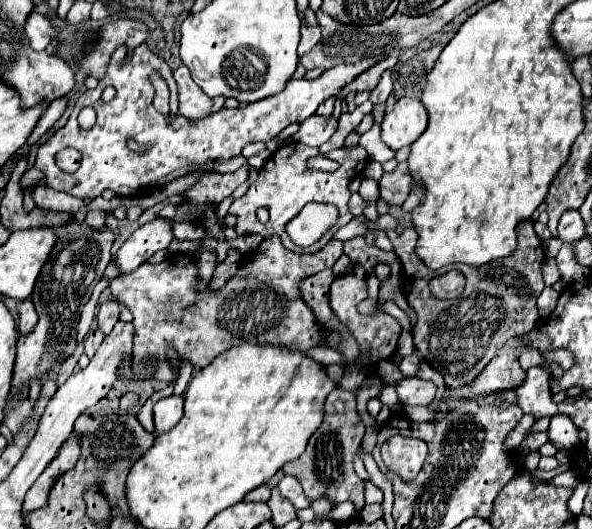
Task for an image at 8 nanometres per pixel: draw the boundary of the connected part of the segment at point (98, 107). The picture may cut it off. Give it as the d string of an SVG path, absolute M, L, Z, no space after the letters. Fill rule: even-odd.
M146 44L136 46L134 50L118 48L108 64L108 72L102 82L98 82L98 88L86 90L76 106L72 116L68 118L66 126L60 128L48 142L44 142L38 148L36 156L36 168L40 168L46 174L46 182L54 190L68 192L76 198L96 198L106 188L114 190L118 196L136 196L148 188L150 182L182 168L190 166L192 162L204 164L210 160L228 160L232 156L238 156L242 148L250 142L264 142L270 152L276 152L280 146L278 134L294 124L304 122L308 116L316 112L316 108L336 96L346 84L350 84L356 76L372 68L376 62L384 60L386 56L370 56L364 60L358 60L356 64L340 64L336 68L326 70L316 80L290 80L284 88L284 92L270 96L268 100L260 100L256 104L248 104L234 110L220 110L212 116L206 116L204 120L198 120L192 124L190 120L184 120L176 116L178 112L178 94L176 94L176 80L172 76L172 70L168 64L158 58ZM154 70L162 70L162 78L168 82L170 90L170 114L176 116L176 120L168 120L168 116L160 114L152 106L154 98L154 86L150 84L150 74ZM106 86L114 86L116 96L110 102L102 102L100 94ZM82 106L92 106L98 114L96 124L90 130L80 130L76 116L82 110ZM136 140L138 144L148 144L150 150L146 154L132 152L126 142ZM64 148L76 148L82 154L80 168L74 174L64 174L58 170L54 156Z

